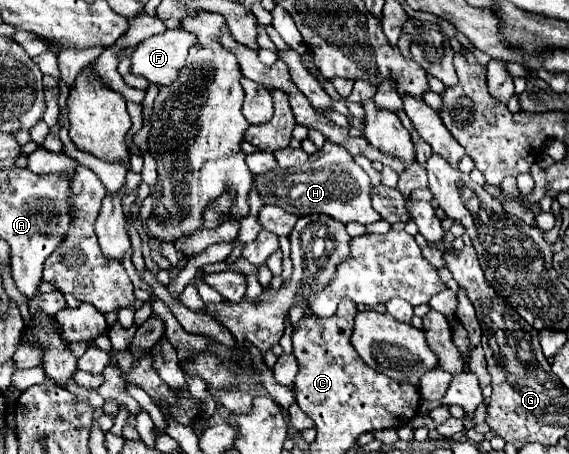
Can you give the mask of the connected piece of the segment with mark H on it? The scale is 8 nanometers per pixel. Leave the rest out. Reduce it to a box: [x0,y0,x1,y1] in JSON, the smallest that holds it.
[254,140,380,224]

